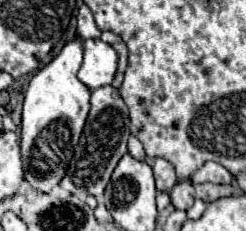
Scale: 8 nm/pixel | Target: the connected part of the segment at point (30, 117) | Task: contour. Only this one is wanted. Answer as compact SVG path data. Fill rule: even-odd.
M72 38L64 44L60 54L40 68L28 82L24 92L24 110L22 110L22 160L24 160L24 178L32 188L50 192L66 174L68 162L74 154L86 116L90 112L90 88L78 80L78 68L82 66L82 38Z

